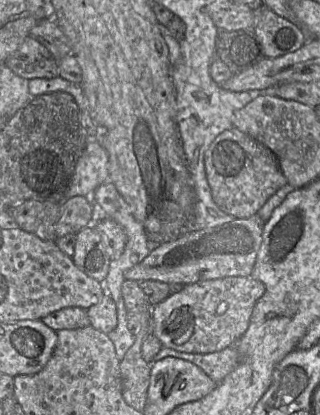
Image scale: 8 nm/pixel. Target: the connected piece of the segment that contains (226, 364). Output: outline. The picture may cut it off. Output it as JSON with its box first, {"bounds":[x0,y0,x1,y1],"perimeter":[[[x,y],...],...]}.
{"bounds":[153,346,240,384],"perimeter":[[[229,346],[221,351],[197,354],[186,353],[162,347],[153,358],[153,363],[166,357],[174,357],[186,360],[198,366],[216,384],[220,383],[240,363],[240,356],[235,346]]]}

